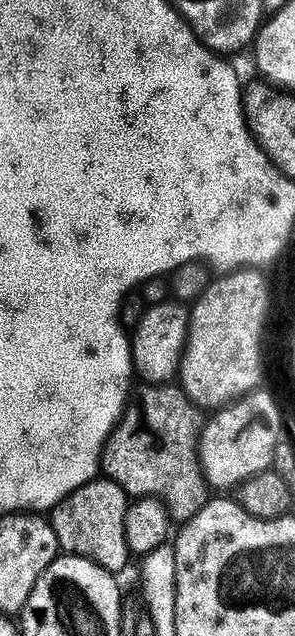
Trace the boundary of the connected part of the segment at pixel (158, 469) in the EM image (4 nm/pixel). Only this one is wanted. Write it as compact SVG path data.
M149 385L147 394L142 400L144 428L132 430L126 423L121 423L111 434L103 450L100 463L103 473L113 482L117 482L135 499L159 497L167 504L171 521L183 526L195 518L210 501L210 487L204 475L199 459L199 439L206 423L203 411L197 403L187 397L178 386Z

